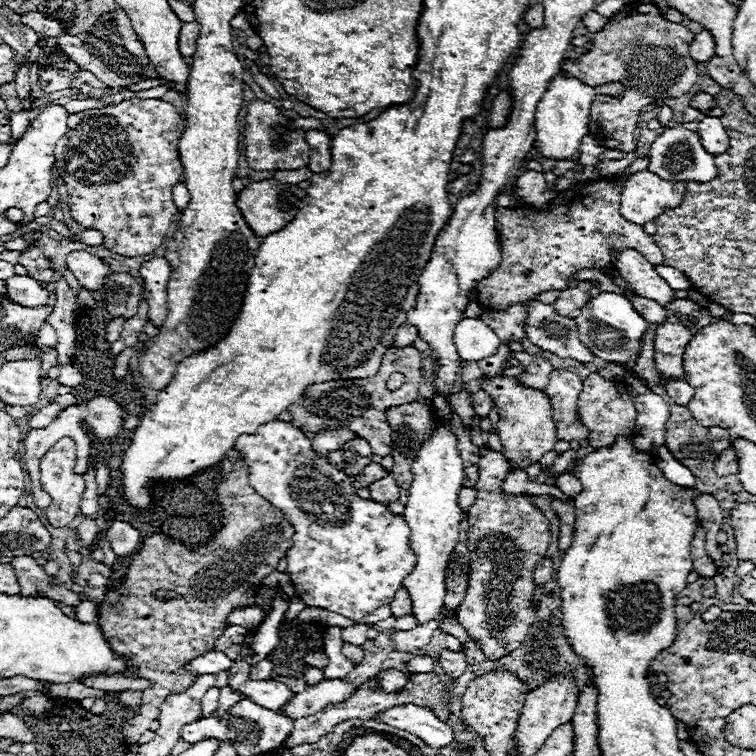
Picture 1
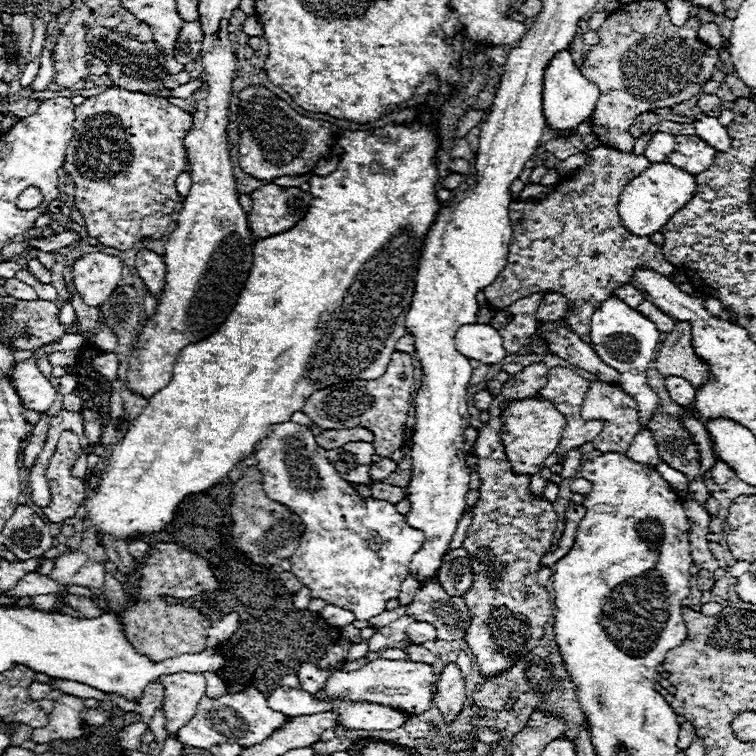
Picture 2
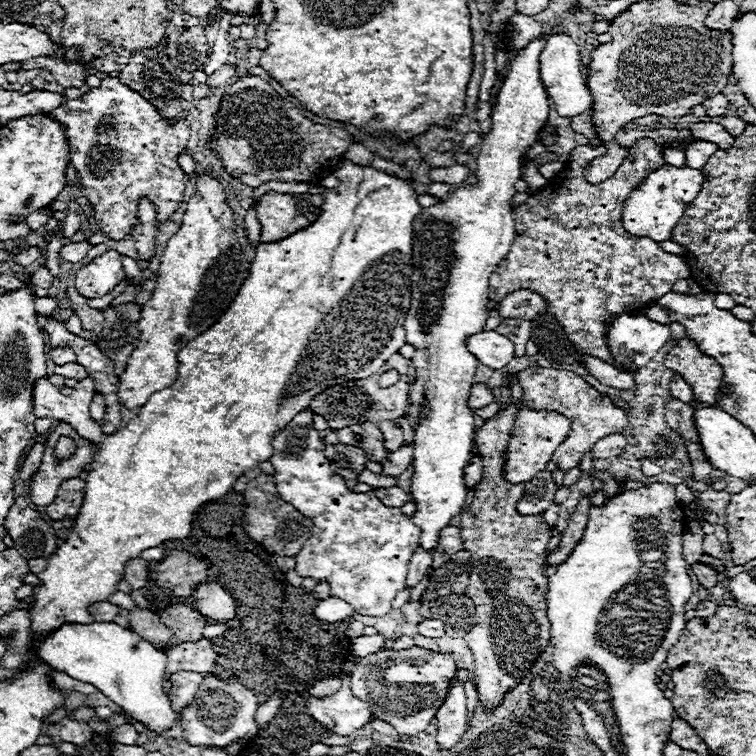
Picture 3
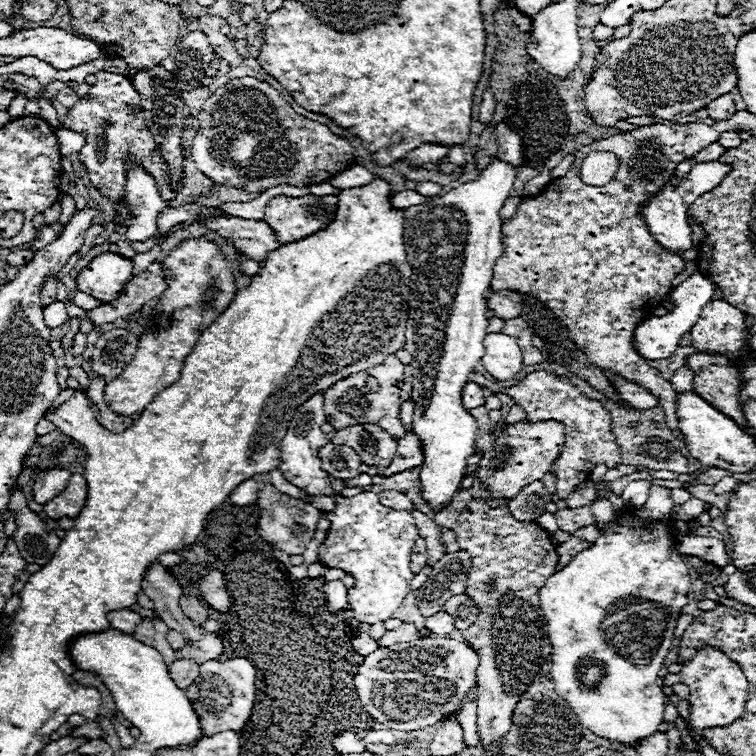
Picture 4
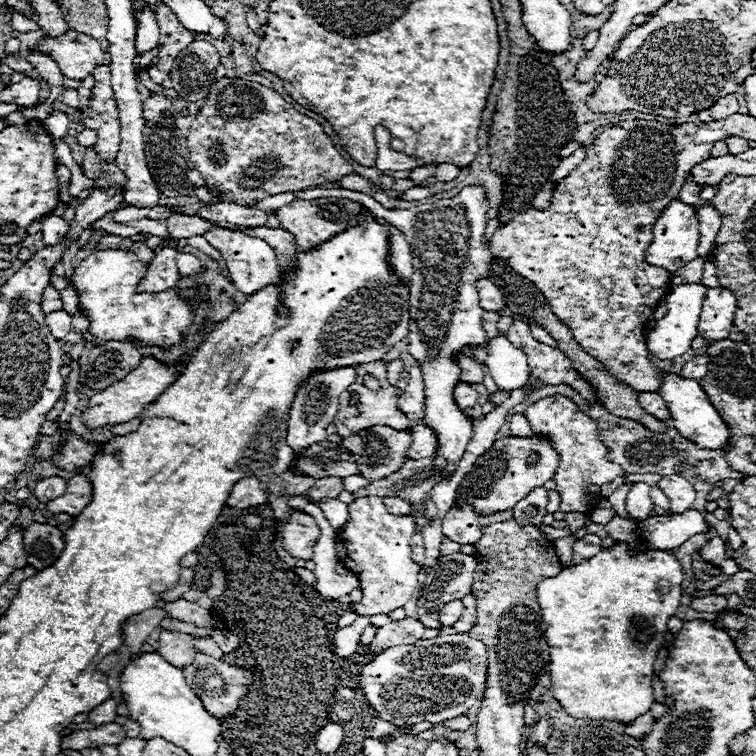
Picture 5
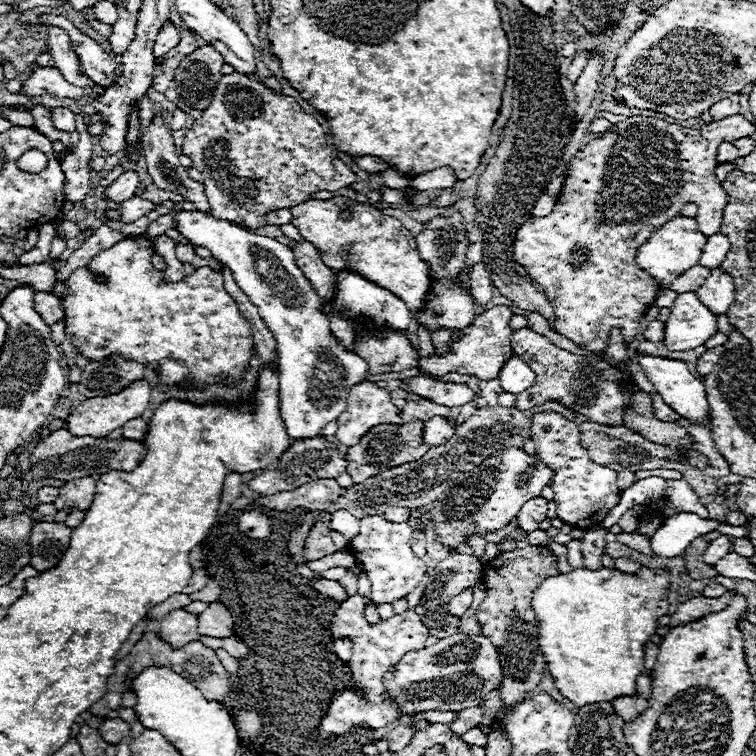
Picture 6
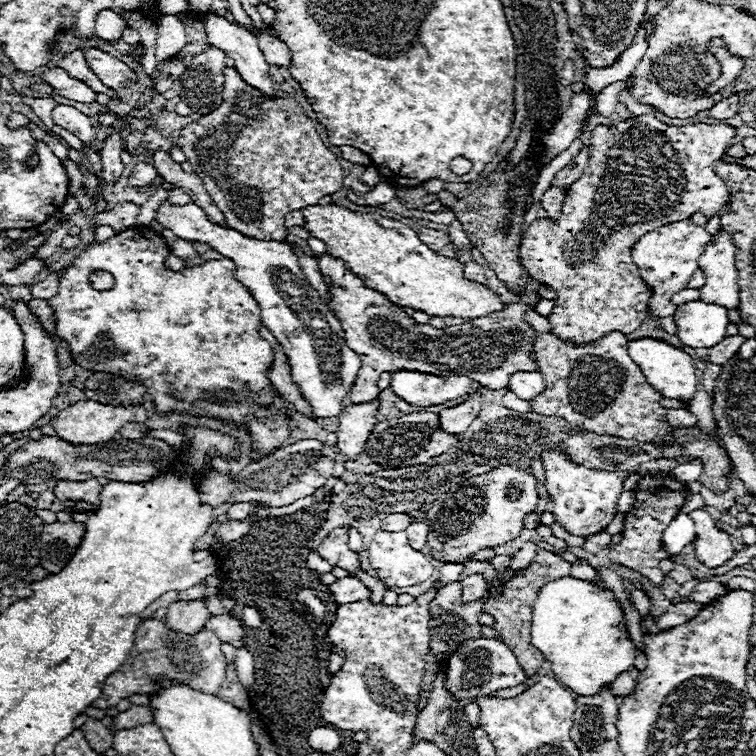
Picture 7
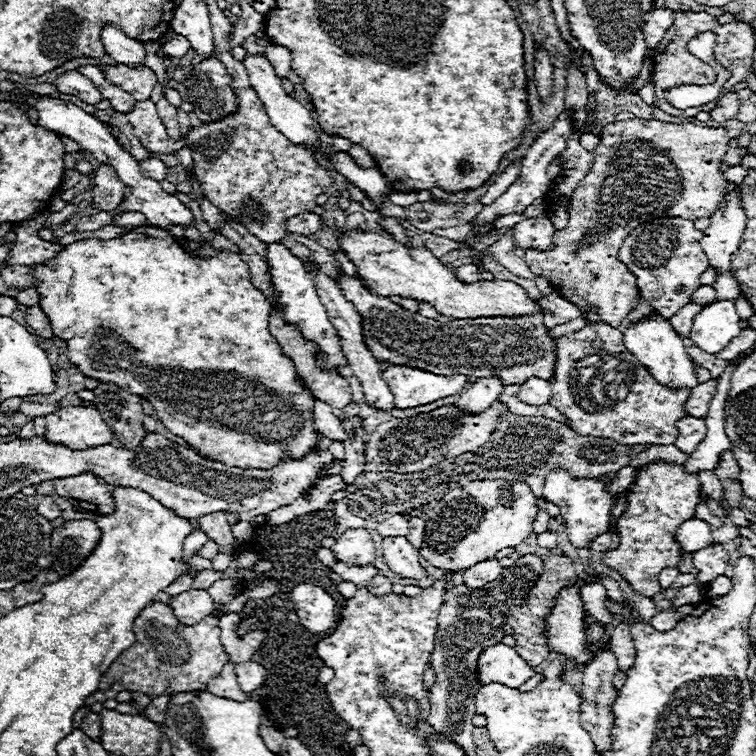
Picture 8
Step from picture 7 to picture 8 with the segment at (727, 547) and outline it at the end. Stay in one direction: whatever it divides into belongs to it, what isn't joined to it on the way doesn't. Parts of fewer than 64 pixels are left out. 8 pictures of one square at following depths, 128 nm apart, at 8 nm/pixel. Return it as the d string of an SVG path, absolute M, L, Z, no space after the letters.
M712 544L712 546L704 548L704 550L694 552L694 554L692 554L692 560L694 560L694 566L700 570L698 576L696 576L696 584L700 584L704 590L708 590L710 584L712 584L718 576L724 576L726 570L728 570L728 554L722 550L720 544Z

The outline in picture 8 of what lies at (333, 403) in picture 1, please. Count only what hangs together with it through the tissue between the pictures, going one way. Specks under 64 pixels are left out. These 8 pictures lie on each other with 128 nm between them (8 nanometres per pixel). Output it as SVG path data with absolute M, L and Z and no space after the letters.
M364 428L356 430L356 432L350 432L354 438L344 442L344 450L346 450L346 456L344 456L344 462L342 462L342 478L344 478L344 484L350 486L364 470L364 464L366 464L366 458L364 458L364 442L366 442L366 436L364 436Z

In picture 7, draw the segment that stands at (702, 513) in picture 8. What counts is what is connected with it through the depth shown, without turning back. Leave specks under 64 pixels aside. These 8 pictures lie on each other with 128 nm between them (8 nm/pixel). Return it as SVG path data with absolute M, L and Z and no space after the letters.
M701 494L689 495L681 511L686 514L689 514L693 510L703 509L704 506L705 502Z

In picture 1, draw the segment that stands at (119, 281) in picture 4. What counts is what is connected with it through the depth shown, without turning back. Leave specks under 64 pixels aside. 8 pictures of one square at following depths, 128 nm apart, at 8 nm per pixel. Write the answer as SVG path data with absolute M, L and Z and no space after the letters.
M84 250L70 252L66 258L66 266L76 276L80 286L86 288L88 292L96 292L104 288L104 282L112 272L110 264L106 264L100 256L94 256Z

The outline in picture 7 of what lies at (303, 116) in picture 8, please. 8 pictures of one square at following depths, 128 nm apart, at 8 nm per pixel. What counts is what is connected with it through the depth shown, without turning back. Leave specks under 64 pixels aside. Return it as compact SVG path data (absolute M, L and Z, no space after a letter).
M208 14L204 18L204 26L206 26L206 34L208 34L208 42L220 50L226 52L226 56L236 60L236 70L240 72L240 76L244 78L244 82L248 82L250 86L256 86L256 90L260 90L266 98L276 98L276 88L270 76L270 66L258 46L258 38L254 34L250 34L248 30L240 28L238 24L230 24L226 18L216 16L216 14Z

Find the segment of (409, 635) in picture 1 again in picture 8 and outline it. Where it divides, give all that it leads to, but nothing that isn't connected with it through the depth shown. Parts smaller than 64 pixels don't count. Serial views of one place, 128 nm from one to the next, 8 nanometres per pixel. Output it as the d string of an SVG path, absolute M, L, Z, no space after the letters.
M496 558L484 560L484 562L478 562L476 566L470 566L464 572L464 584L468 584L470 588L480 588L480 586L492 582L494 578L498 578L500 572L502 572L500 560L496 560Z

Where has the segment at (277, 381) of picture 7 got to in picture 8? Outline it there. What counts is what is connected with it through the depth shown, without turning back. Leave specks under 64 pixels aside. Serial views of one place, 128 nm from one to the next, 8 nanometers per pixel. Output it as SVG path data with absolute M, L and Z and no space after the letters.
M316 400L316 408L314 408L314 428L330 440L338 440L338 442L348 440L348 432L340 426L340 420L330 412L330 406L322 404L320 400Z

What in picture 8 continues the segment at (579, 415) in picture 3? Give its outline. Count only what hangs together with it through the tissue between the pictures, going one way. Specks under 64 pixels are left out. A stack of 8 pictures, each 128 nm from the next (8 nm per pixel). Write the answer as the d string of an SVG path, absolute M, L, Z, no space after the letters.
M564 470L548 472L546 484L544 484L544 496L548 502L554 502L556 506L560 506L560 516L564 518L566 536L576 548L590 548L590 544L596 536L608 532L610 510L612 510L616 498L612 498L604 490L604 486L606 486L606 482L610 482L614 478L616 478L616 474L608 474L606 480L600 480L600 478L574 478Z

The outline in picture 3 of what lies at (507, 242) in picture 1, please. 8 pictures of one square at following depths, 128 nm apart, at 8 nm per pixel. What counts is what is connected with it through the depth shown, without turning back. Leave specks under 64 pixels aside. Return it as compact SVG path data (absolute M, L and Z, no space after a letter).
M638 138L628 148L628 156L624 158L618 172L598 186L584 182L584 166L590 160L606 154L606 146L588 144L588 146L574 148L568 156L564 170L560 174L556 174L552 180L548 180L548 184L540 192L536 192L536 196L532 194L526 200L526 204L514 208L516 242L512 242L512 250L508 252L508 258L504 258L504 262L500 262L496 274L492 274L492 278L490 278L490 300L500 302L506 294L520 290L520 288L542 294L544 302L548 304L548 312L556 316L556 320L564 328L566 336L574 342L574 346L580 352L606 360L608 364L614 364L612 352L608 348L608 338L606 338L606 322L612 322L622 312L642 310L646 304L650 304L650 302L658 300L660 296L664 296L666 292L670 292L670 288L676 280L690 276L688 264L684 262L682 256L664 252L650 238L632 236L624 230L622 206L628 200L628 196L632 194L632 190L636 190L634 186L638 186L652 170L660 170L660 166L666 164L664 150L668 146L684 150L694 140L696 138L692 138L688 142L674 140L670 144L660 144L652 138Z

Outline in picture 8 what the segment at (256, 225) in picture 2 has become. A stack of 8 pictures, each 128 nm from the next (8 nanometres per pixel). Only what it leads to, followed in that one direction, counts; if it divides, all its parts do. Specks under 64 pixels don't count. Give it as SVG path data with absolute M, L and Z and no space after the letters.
M356 232L350 236L342 236L342 250L356 264L362 278L366 278L364 286L384 296L402 296L414 298L422 302L430 302L442 316L450 316L456 320L464 318L494 318L494 316L528 316L542 312L542 306L530 300L528 292L516 284L506 280L480 280L474 284L460 282L452 270L448 270L428 248L404 248L400 242L392 238L388 232L370 234Z

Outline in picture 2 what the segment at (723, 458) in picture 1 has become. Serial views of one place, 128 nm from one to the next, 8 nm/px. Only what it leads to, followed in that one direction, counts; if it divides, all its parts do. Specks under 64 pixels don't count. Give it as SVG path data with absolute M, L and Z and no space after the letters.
M716 462L714 464L714 468L712 468L712 480L714 480L714 484L724 484L724 482L728 482L730 478L734 478L736 476L736 472L728 466L728 464L724 464L724 462Z

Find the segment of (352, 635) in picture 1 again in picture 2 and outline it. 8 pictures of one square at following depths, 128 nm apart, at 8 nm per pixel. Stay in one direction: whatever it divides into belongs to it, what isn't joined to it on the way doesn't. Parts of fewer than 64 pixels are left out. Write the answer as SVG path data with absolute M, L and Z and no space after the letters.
M398 606L398 608L390 610L390 612L386 610L386 612L382 612L382 614L374 616L374 618L370 618L370 624L372 624L372 626L376 626L376 628L382 628L382 626L386 626L386 624L394 622L396 618L404 616L404 614L406 614L406 606Z

